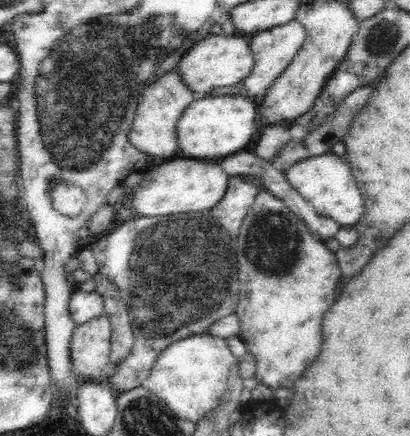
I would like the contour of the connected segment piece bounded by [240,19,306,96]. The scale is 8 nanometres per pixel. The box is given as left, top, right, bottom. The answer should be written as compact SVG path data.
M296 19L280 26L270 27L268 30L255 32L248 37L249 46L254 56L255 64L252 73L241 83L242 93L246 96L264 96L282 72L290 65L294 56L301 50L305 42L306 31L304 25Z

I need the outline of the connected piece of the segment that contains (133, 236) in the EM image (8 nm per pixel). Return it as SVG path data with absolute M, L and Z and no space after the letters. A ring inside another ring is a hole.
M243 175L232 176L222 200L214 208L199 213L200 218L196 218L196 213L169 214L165 217L136 215L90 244L98 272L121 290L134 335L132 352L115 367L114 374L105 379L116 393L140 386L150 374L158 355L168 345L190 335L206 333L214 322L234 312L240 298L234 248L242 221L261 190L260 186Z

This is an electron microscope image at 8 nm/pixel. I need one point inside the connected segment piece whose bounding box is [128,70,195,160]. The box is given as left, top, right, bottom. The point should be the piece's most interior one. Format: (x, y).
(162, 104)

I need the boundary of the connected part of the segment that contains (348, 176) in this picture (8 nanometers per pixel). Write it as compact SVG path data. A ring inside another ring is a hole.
M332 152L311 156L285 170L286 181L298 191L321 215L333 218L340 226L354 227L365 210L363 196L350 170L346 156Z

